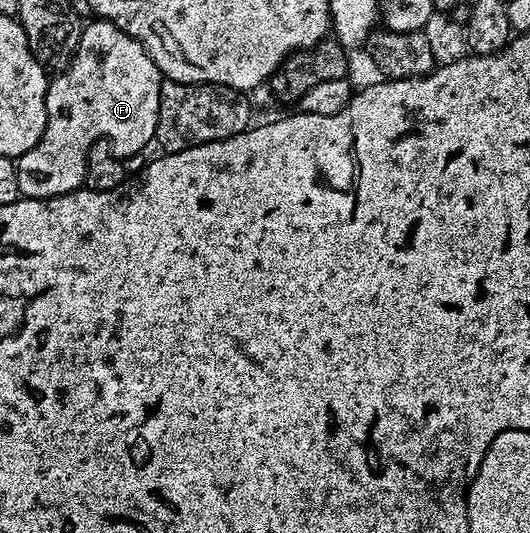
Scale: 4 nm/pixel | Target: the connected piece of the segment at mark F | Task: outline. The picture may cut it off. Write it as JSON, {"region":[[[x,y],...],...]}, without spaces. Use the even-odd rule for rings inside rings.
{"region":[[[95,18],[95,23],[87,22],[82,29],[82,36],[78,42],[76,53],[72,57],[72,61],[68,65],[66,71],[57,72],[49,80],[46,89],[46,128],[40,137],[40,141],[32,149],[28,149],[28,153],[17,156],[18,164],[18,180],[20,181],[20,196],[28,199],[51,199],[52,197],[60,197],[67,195],[73,191],[79,190],[86,181],[86,158],[88,157],[88,149],[98,139],[104,139],[110,144],[115,155],[123,161],[130,161],[133,155],[138,155],[145,149],[149,143],[155,142],[154,134],[158,128],[158,118],[160,117],[160,89],[164,82],[164,76],[158,70],[158,66],[154,64],[154,58],[146,51],[146,46],[138,39],[132,38],[128,33],[124,33],[116,24],[110,23],[107,19]]]}

